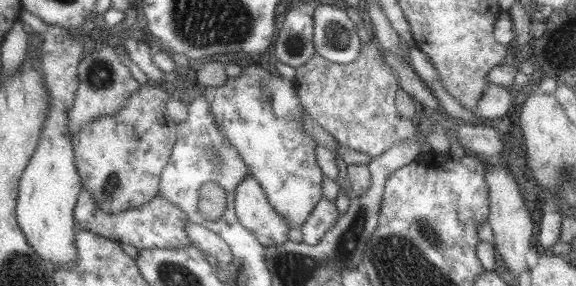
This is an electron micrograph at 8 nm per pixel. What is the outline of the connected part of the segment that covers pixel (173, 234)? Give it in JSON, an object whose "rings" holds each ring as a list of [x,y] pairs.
{"rings":[[[84,188],[84,192],[79,197],[75,215],[77,221],[76,231],[89,229],[95,234],[103,235],[119,243],[131,245],[138,250],[193,246],[188,230],[185,229],[190,222],[187,213],[179,205],[173,204],[161,194],[153,198],[153,201],[147,205],[126,210],[124,213],[109,214],[105,213],[97,204],[97,199],[93,197],[93,193]]]}

